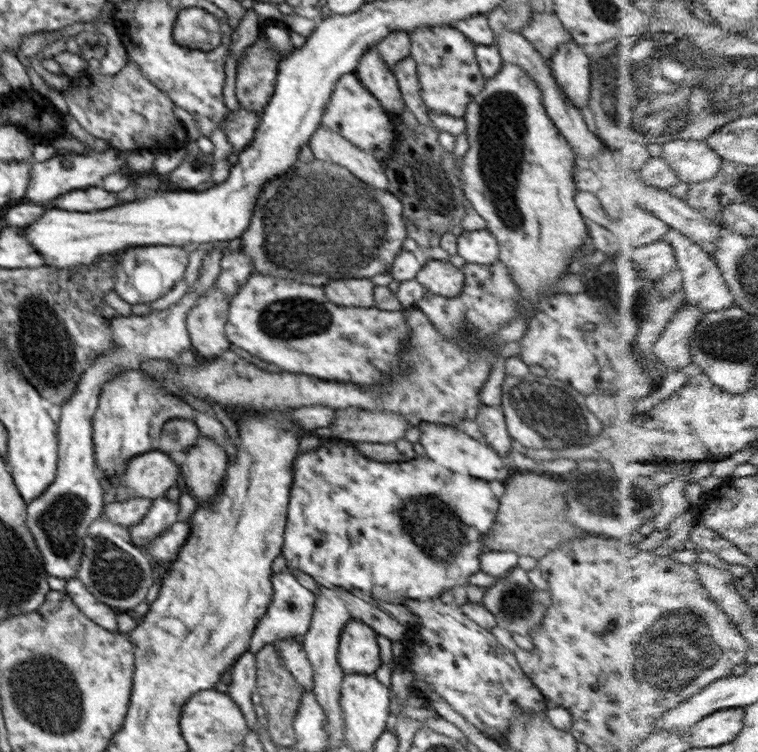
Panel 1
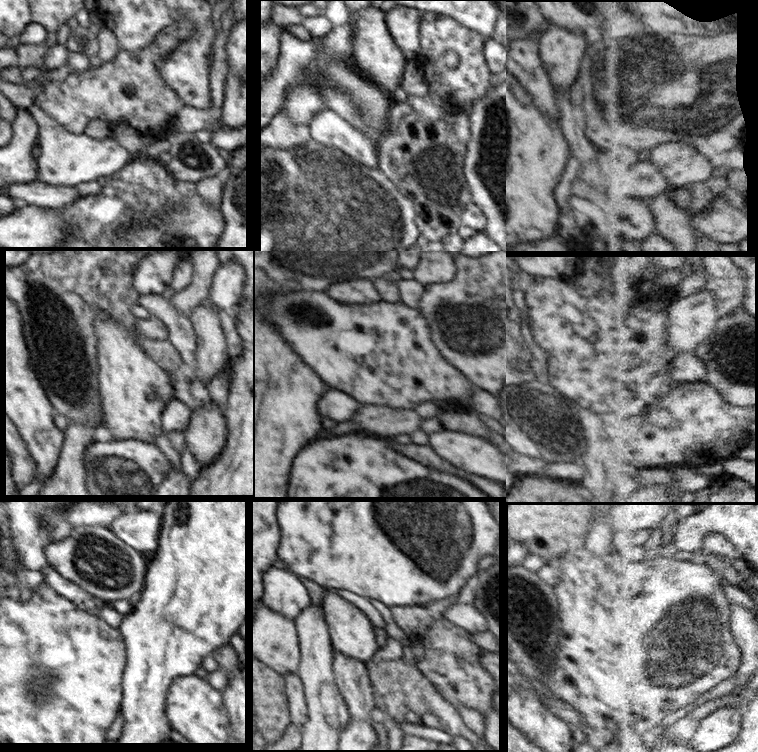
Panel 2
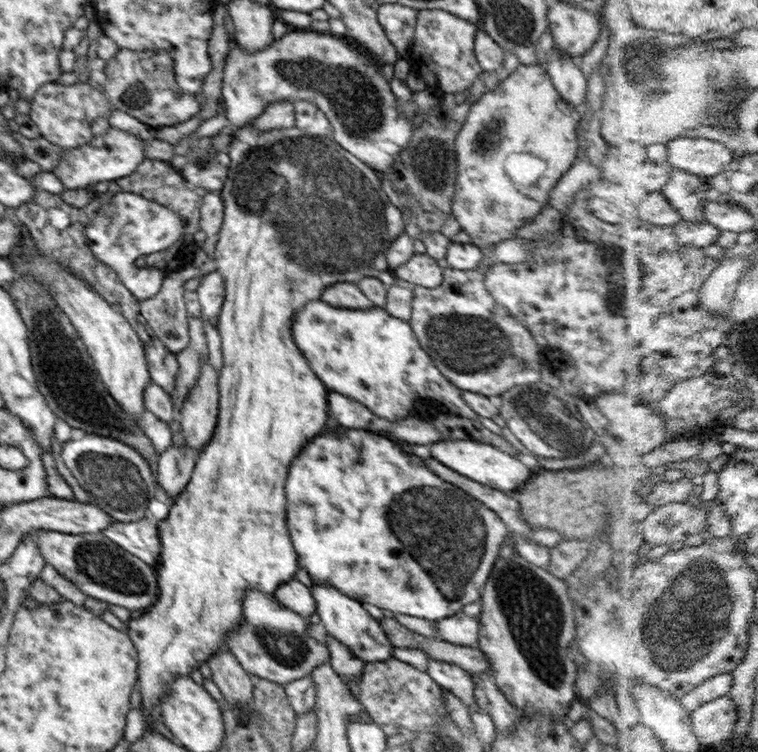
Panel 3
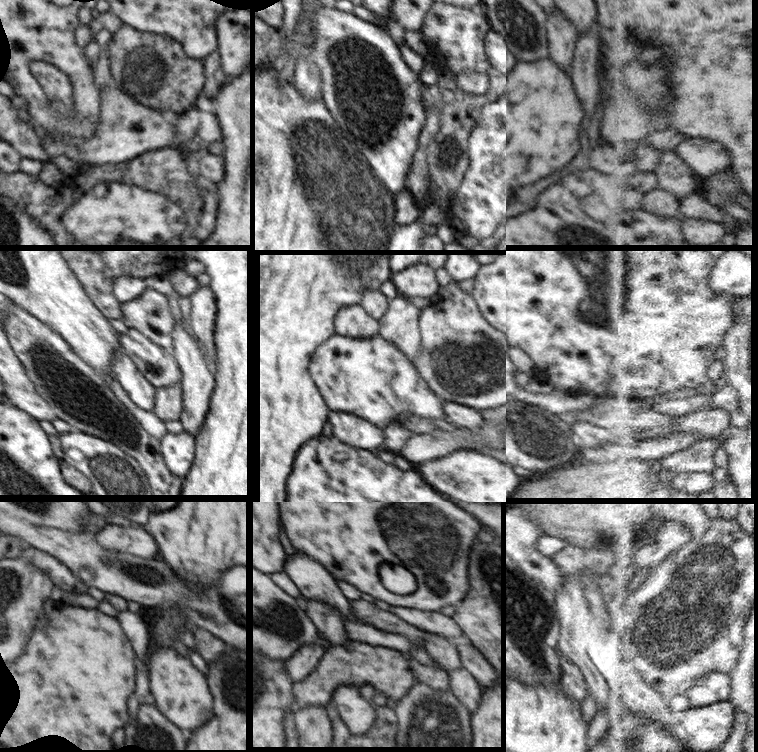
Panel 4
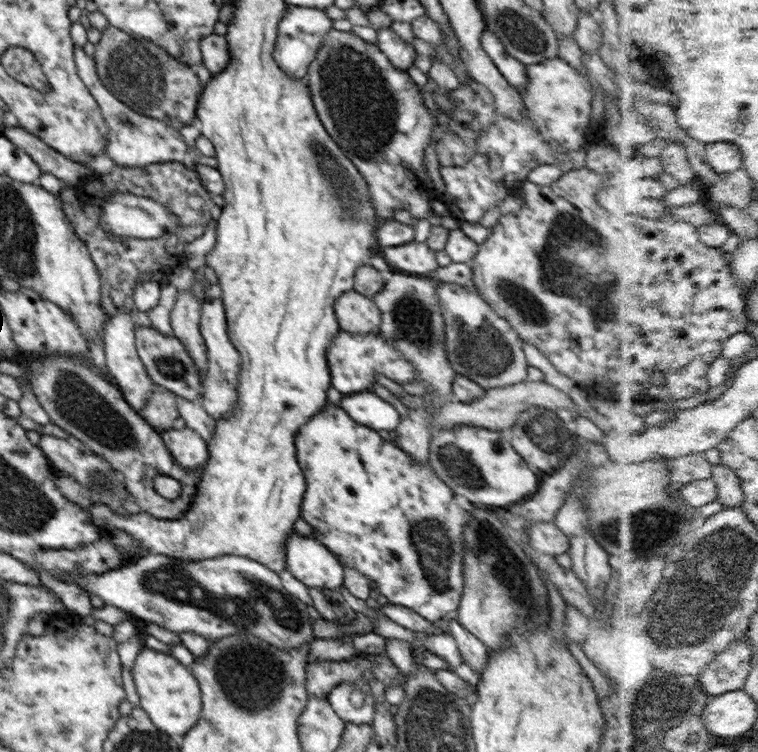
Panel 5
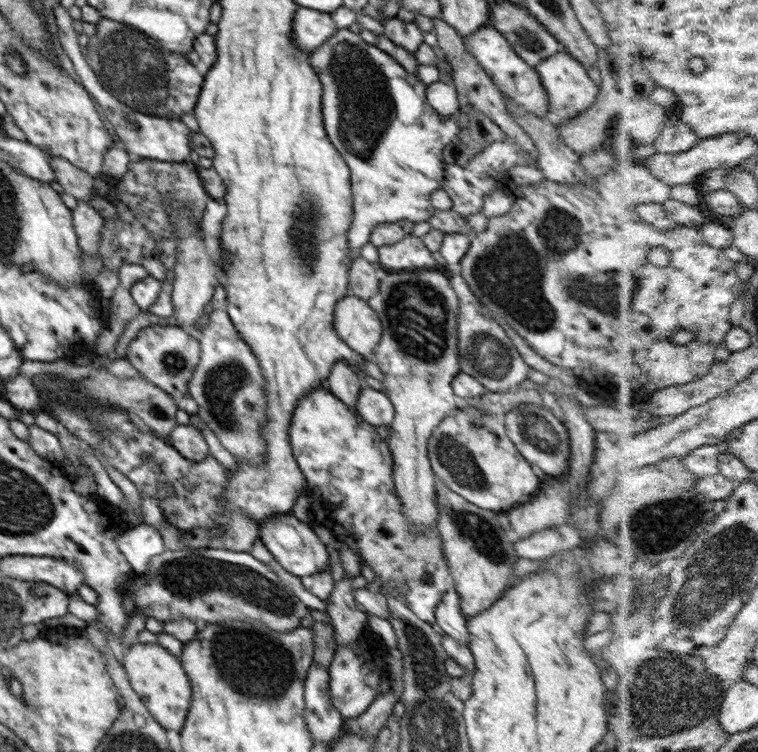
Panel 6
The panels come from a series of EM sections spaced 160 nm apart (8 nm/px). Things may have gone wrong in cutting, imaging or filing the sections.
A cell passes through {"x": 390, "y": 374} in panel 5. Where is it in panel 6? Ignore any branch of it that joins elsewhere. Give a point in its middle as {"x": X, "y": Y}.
{"x": 344, "y": 383}

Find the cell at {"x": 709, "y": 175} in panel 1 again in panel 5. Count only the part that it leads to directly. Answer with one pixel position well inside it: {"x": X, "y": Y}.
{"x": 727, "y": 157}

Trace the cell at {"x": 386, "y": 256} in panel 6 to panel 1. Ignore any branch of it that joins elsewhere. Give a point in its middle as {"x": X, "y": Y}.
{"x": 444, "y": 279}

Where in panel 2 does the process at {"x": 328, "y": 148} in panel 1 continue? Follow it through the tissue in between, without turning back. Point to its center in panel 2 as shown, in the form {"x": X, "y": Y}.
{"x": 330, "y": 129}

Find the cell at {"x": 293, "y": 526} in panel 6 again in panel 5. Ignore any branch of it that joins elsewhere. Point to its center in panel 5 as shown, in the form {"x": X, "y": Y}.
{"x": 318, "y": 568}

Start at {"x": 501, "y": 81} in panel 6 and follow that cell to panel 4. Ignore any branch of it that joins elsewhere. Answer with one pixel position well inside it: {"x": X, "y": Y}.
{"x": 500, "y": 56}

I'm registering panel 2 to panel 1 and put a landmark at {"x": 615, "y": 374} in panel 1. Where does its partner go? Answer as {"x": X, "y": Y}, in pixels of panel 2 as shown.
{"x": 611, "y": 379}

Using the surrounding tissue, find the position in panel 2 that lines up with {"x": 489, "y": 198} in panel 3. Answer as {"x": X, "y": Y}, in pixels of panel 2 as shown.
{"x": 503, "y": 193}

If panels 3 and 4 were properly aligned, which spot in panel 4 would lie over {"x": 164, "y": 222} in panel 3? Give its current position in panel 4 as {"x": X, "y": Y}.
{"x": 156, "y": 217}

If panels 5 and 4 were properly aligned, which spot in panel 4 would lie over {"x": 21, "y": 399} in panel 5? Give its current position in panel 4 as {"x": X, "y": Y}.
{"x": 22, "y": 394}

